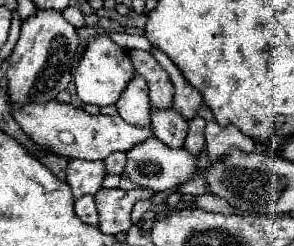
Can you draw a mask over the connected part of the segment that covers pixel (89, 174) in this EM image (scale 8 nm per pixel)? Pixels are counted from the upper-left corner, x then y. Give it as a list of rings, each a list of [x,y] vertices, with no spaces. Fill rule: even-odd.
[[[70,159],[68,161],[68,185],[72,189],[74,199],[82,195],[92,195],[102,189],[102,181],[106,177],[104,161],[86,161],[86,159]]]

